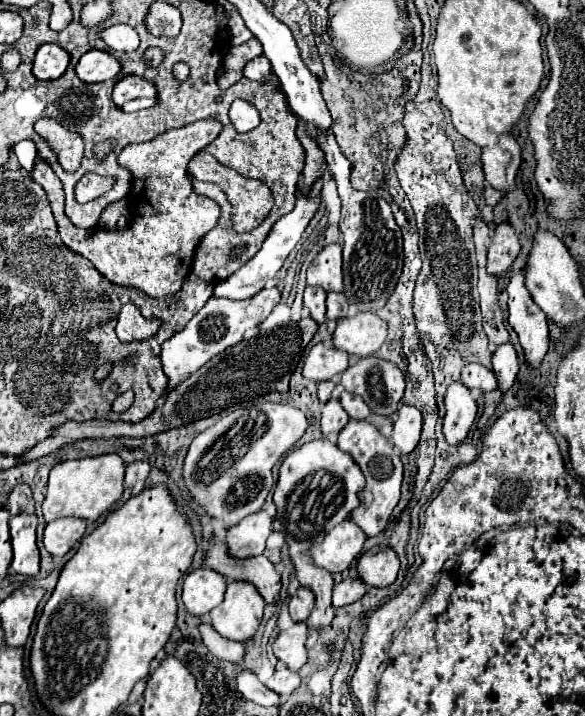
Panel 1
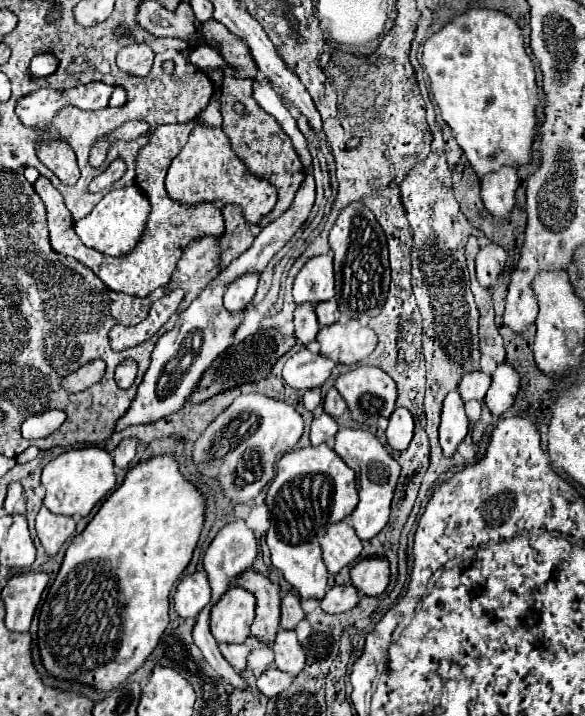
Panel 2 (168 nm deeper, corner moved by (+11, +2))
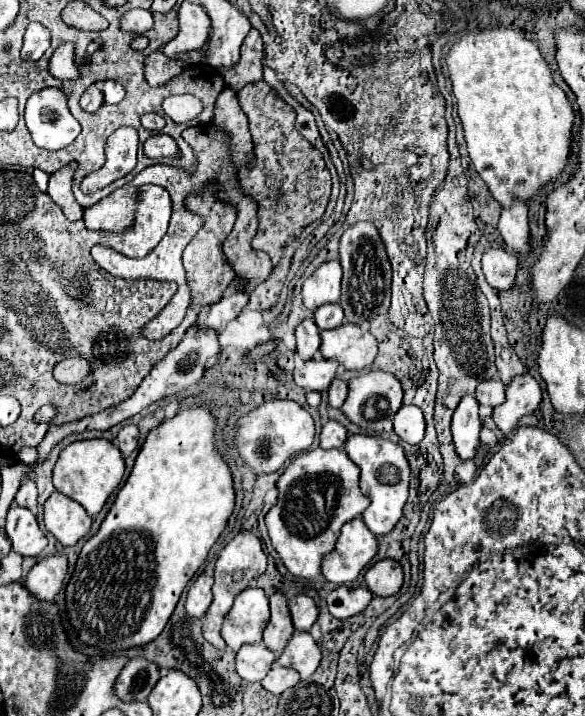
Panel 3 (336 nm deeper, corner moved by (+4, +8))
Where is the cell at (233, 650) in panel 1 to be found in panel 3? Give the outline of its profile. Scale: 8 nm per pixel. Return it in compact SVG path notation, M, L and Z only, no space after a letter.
M263 643L243 645L237 651L237 673L245 681L251 683L261 681L271 669L271 663L273 663L273 653Z

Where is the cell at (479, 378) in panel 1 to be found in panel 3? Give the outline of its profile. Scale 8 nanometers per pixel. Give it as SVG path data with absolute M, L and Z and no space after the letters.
M485 379L477 385L475 399L479 401L479 405L501 405L501 401L505 399L505 385L499 379Z

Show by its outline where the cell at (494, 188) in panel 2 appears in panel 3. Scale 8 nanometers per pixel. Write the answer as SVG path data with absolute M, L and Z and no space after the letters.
M513 201L511 207L501 209L499 225L501 237L509 247L513 247L519 253L529 251L529 225L527 225L527 205L525 201Z

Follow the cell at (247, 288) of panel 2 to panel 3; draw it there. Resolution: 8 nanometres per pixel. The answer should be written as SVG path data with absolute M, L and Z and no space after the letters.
M241 289L241 291L235 291L233 295L223 297L221 301L213 303L207 319L201 321L201 325L203 325L203 327L213 327L213 329L217 329L217 331L221 333L221 331L225 329L225 325L227 325L231 319L235 319L235 317L243 311L243 307L245 307L247 303L249 303L249 293L243 291L243 289Z

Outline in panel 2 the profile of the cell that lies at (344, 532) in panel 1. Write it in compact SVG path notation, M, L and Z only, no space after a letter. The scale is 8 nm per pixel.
M340 521L328 529L328 533L320 539L324 551L324 563L330 575L340 573L342 567L358 559L362 553L362 541L354 533L354 527L348 521Z

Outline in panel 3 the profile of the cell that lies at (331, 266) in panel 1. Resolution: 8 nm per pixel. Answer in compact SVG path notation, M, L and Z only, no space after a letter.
M339 261L321 263L315 273L303 283L303 303L315 311L325 303L339 301L341 295L341 265Z

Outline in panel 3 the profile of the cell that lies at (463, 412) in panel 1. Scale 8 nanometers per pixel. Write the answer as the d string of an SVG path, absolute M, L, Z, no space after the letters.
M465 395L453 413L451 433L453 433L455 451L461 459L471 459L479 443L481 419L477 409L479 409L477 399L473 395Z

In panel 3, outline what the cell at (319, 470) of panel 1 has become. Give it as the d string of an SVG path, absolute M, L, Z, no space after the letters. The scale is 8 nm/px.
M311 449L299 453L277 481L277 505L265 515L271 545L295 577L321 577L321 563L333 551L343 523L359 517L369 499L359 489L359 467L343 449Z

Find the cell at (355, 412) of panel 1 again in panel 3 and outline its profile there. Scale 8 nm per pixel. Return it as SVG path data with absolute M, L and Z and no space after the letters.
M335 379L329 387L329 405L331 407L341 407L347 399L347 383L341 381L341 379Z

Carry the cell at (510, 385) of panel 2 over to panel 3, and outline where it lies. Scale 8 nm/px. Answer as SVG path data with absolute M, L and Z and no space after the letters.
M529 373L517 375L507 385L505 401L493 409L493 421L505 435L509 435L523 415L529 415L537 409L539 401L541 401L539 383Z

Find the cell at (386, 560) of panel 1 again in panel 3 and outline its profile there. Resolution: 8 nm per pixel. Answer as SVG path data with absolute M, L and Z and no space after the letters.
M383 559L373 563L365 573L367 587L381 597L395 595L403 585L403 569L395 559Z

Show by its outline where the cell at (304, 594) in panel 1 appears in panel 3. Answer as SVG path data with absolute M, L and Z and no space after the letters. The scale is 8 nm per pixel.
M295 595L289 599L289 611L297 631L309 631L317 619L315 601L307 595Z

